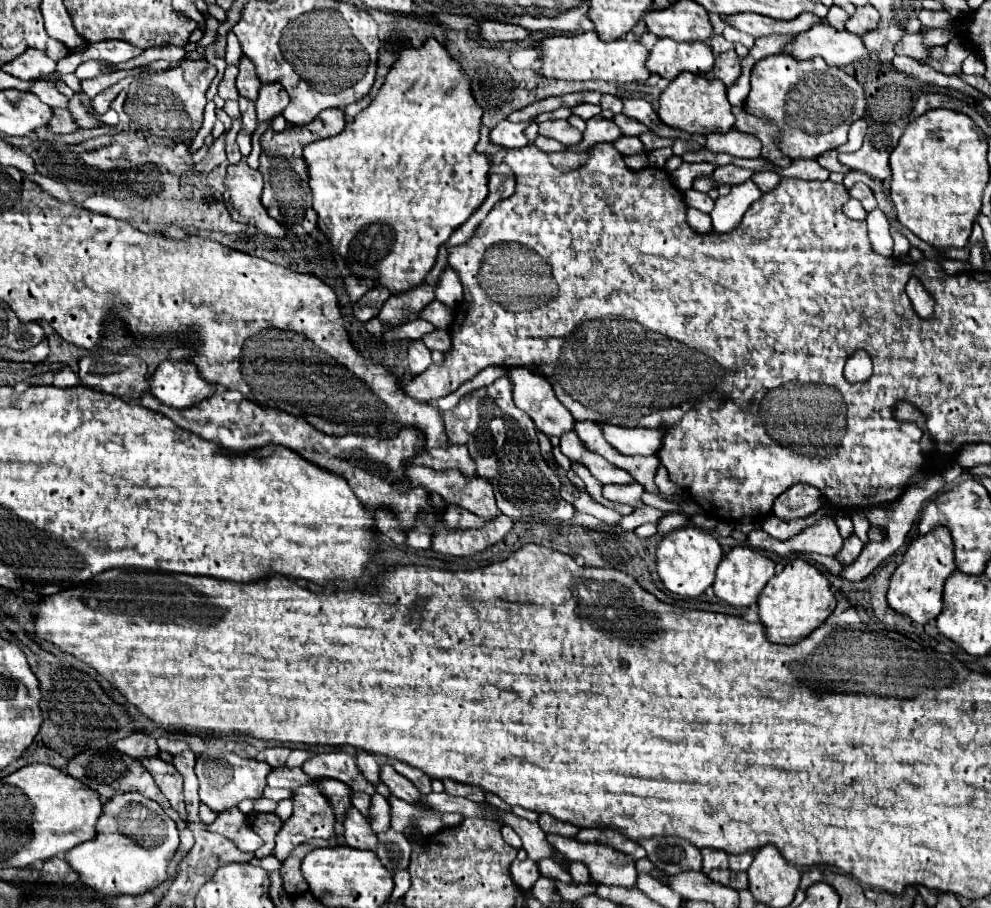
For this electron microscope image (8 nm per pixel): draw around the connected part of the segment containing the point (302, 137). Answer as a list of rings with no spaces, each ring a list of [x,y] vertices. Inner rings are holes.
[[[339,108],[321,112],[321,116],[307,126],[287,126],[285,132],[277,134],[271,128],[261,136],[261,166],[265,188],[261,204],[267,208],[269,216],[275,218],[281,226],[293,230],[295,234],[313,234],[317,230],[317,214],[311,206],[309,192],[309,172],[303,160],[303,146],[309,142],[321,140],[323,136],[337,136],[345,128],[345,114]]]

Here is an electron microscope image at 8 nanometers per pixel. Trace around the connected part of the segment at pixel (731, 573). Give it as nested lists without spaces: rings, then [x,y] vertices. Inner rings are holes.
[[[735,546],[723,556],[723,560],[717,568],[717,576],[715,576],[715,582],[713,582],[713,592],[719,600],[727,602],[729,606],[747,608],[747,606],[757,602],[759,592],[765,588],[767,580],[773,574],[775,574],[775,562],[765,552],[749,548],[749,546]]]

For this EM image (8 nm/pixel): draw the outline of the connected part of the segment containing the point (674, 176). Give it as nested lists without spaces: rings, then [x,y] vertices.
[[[683,162],[675,172],[671,172],[671,180],[677,184],[677,188],[681,188],[681,192],[685,192],[691,188],[695,178],[709,176],[709,174],[713,174],[715,168],[717,168],[715,164],[707,164],[707,162],[699,162],[699,164]]]

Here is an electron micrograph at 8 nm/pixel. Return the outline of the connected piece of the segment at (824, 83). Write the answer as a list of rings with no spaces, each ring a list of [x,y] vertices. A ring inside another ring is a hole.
[[[783,52],[767,56],[753,66],[751,92],[743,108],[745,112],[765,118],[779,128],[779,148],[785,156],[791,160],[817,158],[847,142],[849,126],[865,116],[865,92],[843,68],[827,66],[821,58],[793,60],[793,56],[785,56]]]

